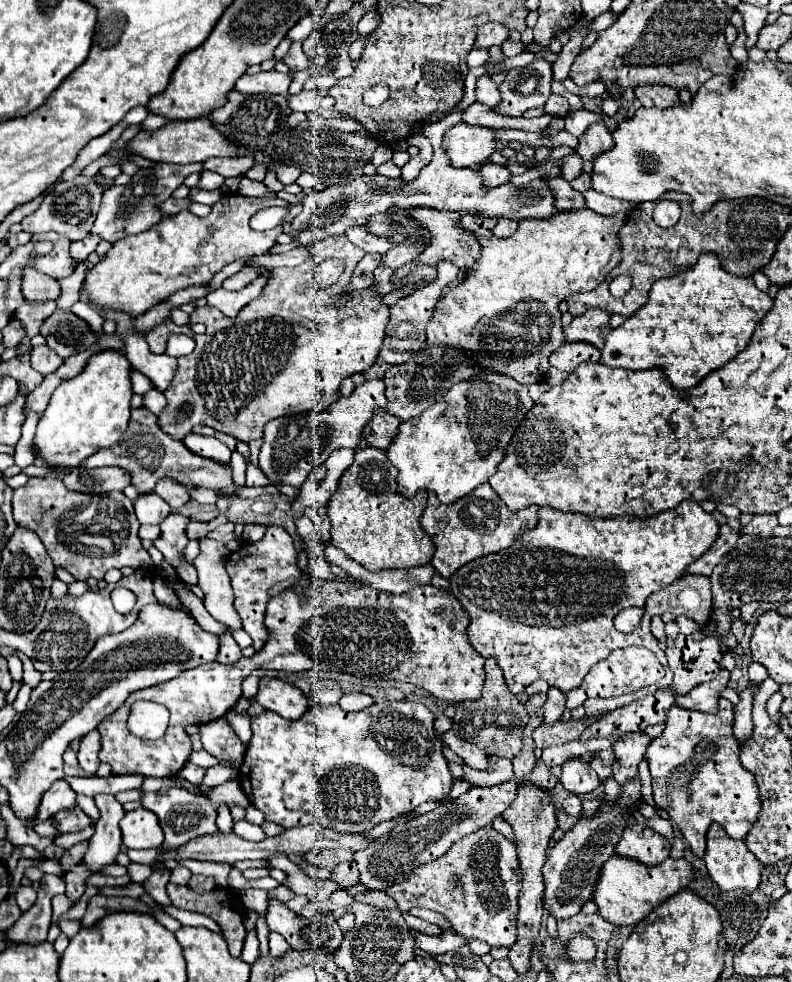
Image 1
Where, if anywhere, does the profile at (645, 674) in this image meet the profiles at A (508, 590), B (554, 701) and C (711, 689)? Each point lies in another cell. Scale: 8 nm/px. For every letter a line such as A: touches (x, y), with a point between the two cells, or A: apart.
A: touches (610, 654)
B: touches (565, 699)
C: apart

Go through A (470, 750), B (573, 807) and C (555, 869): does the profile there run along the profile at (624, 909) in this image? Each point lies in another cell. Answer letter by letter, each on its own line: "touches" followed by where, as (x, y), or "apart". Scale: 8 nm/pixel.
A: apart
B: apart
C: touches (598, 875)

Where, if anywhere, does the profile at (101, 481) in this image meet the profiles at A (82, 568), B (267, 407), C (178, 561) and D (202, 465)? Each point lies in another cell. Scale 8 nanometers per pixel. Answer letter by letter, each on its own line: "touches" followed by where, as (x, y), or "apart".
A: touches (87, 494)
B: apart
C: apart
D: touches (109, 465)

